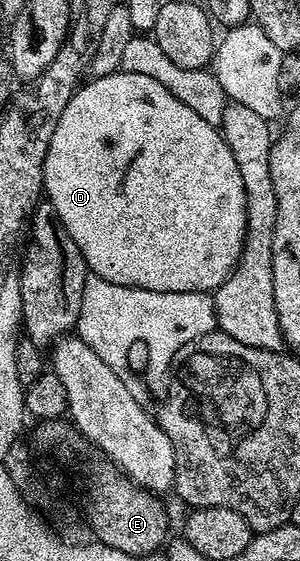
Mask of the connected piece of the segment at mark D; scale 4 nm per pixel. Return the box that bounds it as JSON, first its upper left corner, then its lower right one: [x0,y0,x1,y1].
[43,71,247,294]

